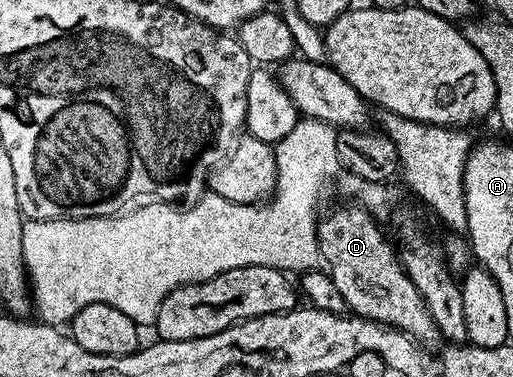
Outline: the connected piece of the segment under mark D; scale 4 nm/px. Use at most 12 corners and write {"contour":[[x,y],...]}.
{"contour":[[361,206],[318,222],[347,309],[443,343],[379,221]]}

